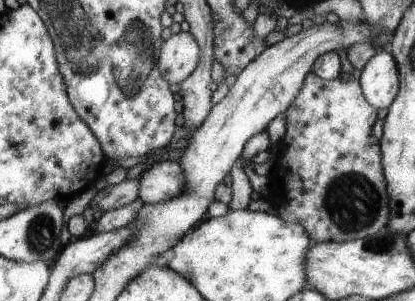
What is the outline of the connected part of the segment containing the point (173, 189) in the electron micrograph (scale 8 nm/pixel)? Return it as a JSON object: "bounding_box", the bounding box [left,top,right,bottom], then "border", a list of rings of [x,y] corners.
{"bounding_box":[140,161,189,204],"border":[[[158,161],[141,175],[140,198],[145,204],[162,204],[180,196],[189,188],[185,170],[176,161]]]}

